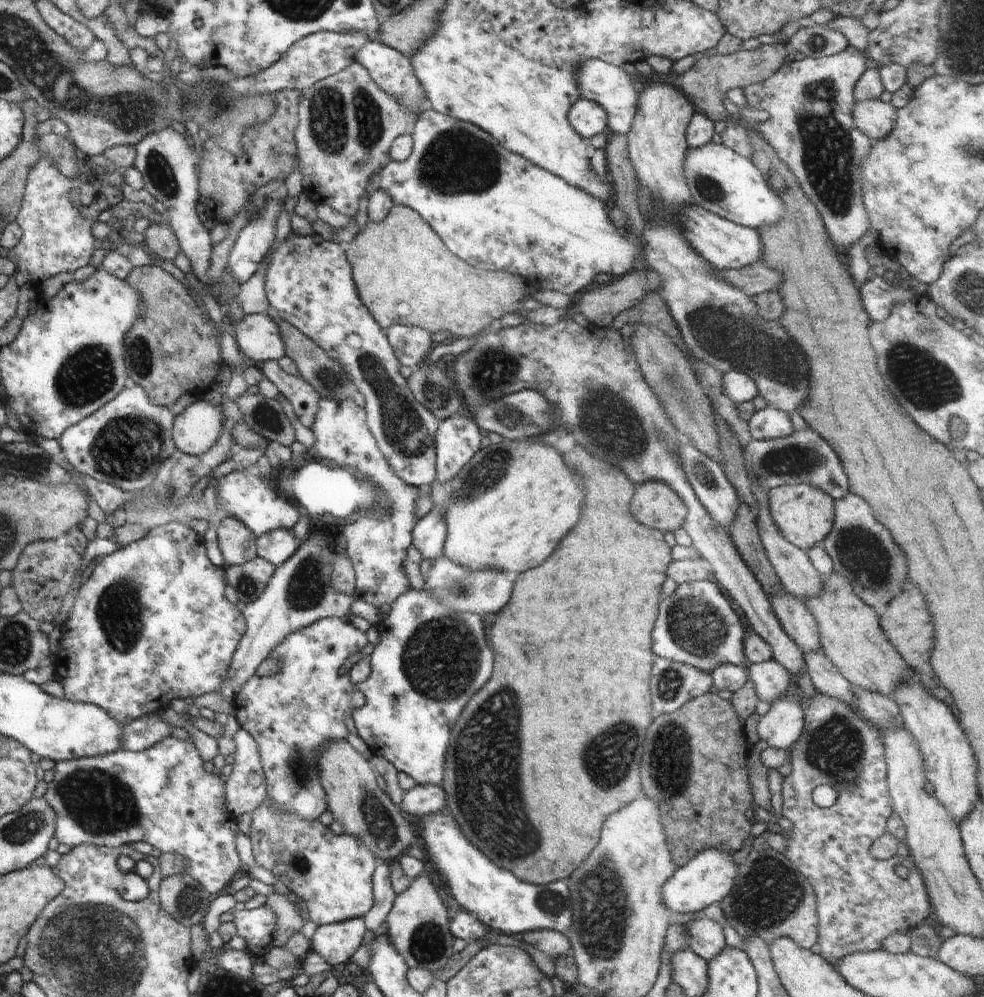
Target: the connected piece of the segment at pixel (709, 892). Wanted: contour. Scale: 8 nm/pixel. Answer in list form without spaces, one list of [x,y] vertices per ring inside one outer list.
[[[714,847],[699,852],[684,866],[677,867],[674,874],[666,881],[663,886],[663,903],[672,911],[672,914],[698,912],[714,902],[721,904],[727,896],[730,896],[745,852],[746,849],[733,851],[728,847]]]

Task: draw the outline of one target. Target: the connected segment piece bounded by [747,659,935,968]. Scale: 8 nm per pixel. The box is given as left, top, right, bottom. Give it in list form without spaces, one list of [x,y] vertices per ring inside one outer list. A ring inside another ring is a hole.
[[[768,659],[747,666],[749,678],[760,700],[773,705],[789,693],[795,693],[803,712],[804,730],[787,750],[787,761],[792,771],[782,784],[782,815],[792,822],[792,829],[785,834],[788,845],[783,853],[814,889],[819,918],[817,942],[820,944],[820,955],[835,968],[835,964],[851,952],[882,949],[882,941],[887,936],[909,932],[925,922],[935,910],[919,870],[910,866],[910,875],[902,879],[896,874],[896,866],[902,862],[900,858],[878,860],[870,854],[872,843],[887,832],[888,817],[894,813],[886,782],[885,740],[882,732],[837,698],[818,692],[813,696],[805,695],[798,686],[799,676],[786,670],[777,660]],[[821,784],[834,786],[838,792],[836,802],[825,809],[817,808],[811,802],[812,791]]]

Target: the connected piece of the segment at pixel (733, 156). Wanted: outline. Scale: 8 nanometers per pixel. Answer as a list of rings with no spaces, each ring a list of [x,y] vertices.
[[[710,142],[698,148],[689,148],[683,173],[694,205],[740,226],[758,230],[768,227],[770,222],[776,222],[784,214],[783,202],[771,191],[754,163],[722,143]]]

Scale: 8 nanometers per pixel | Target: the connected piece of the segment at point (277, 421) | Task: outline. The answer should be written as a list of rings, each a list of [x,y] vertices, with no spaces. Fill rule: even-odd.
[[[246,391],[244,395],[239,396],[235,403],[241,409],[243,421],[254,431],[260,434],[268,441],[276,441],[285,447],[291,448],[296,444],[294,429],[290,420],[284,415],[283,408],[274,400],[268,400],[264,395],[252,394]]]

